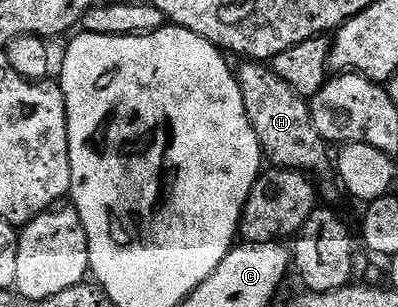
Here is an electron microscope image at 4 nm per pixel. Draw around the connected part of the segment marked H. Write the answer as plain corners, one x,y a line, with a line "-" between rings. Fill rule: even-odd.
245,62
242,65
241,69
236,69
235,75
243,94
249,124
259,138
264,159
274,168
294,168
306,174
323,171
325,163
328,160
330,163
331,152
328,152
330,149
319,130
315,130
309,113
310,101
274,74
268,63

